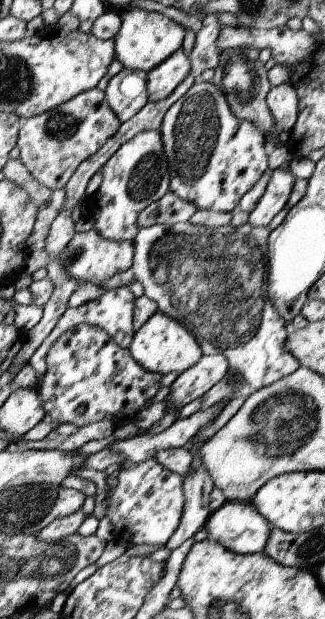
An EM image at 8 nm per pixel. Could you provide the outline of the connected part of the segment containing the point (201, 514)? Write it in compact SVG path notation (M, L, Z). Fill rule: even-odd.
M199 441L189 450L193 451L194 456L183 480L184 508L179 527L166 543L167 549L171 551L192 538L197 531L204 529L204 523L212 514L209 510L209 493L213 491L215 484L200 456L204 443Z

